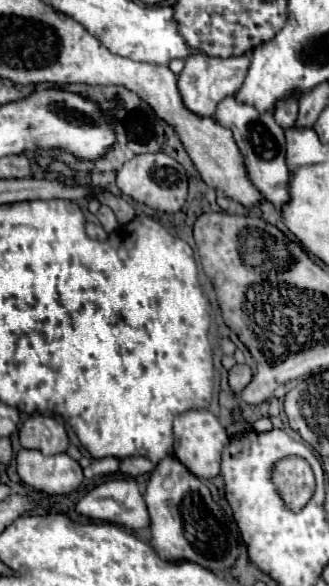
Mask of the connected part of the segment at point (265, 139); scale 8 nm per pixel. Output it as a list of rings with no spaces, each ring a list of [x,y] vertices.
[[[227,97],[217,105],[215,119],[229,127],[235,135],[235,141],[243,153],[243,161],[247,167],[247,175],[251,183],[265,195],[267,201],[275,205],[275,209],[281,213],[283,205],[289,203],[289,183],[291,175],[285,163],[285,131],[275,123],[271,113],[259,113],[255,107],[235,101],[235,97]]]

